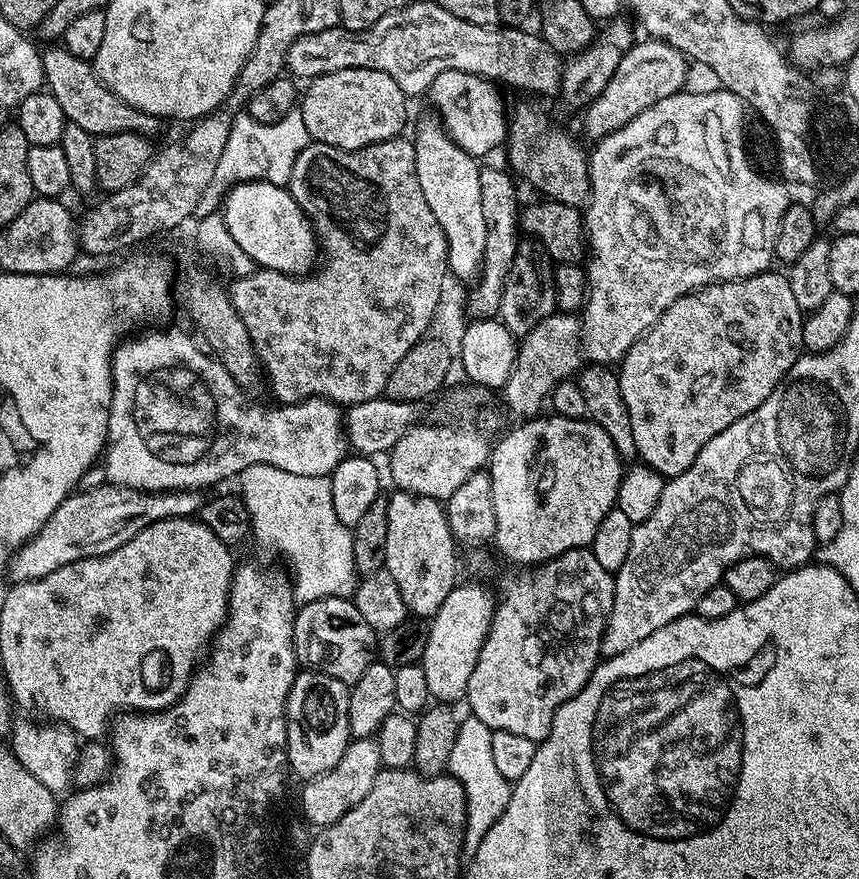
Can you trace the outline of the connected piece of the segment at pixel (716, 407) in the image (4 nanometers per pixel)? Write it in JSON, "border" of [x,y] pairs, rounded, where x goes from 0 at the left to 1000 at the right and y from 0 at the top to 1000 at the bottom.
{"border":[[[903,308],[884,309],[881,314],[874,314],[867,319],[845,319],[836,323],[827,323],[813,332],[807,332],[803,337],[789,339],[789,344],[781,346],[771,357],[771,362],[766,362],[766,366],[759,374],[750,379],[743,389],[738,389],[738,394],[733,394],[726,408],[721,411],[719,427],[723,451],[724,456],[729,460],[730,470],[733,471],[740,518],[761,536],[768,537],[772,543],[781,544],[797,537],[808,526],[808,521],[813,521],[813,512],[817,512],[817,507],[822,507],[822,503],[827,503],[827,498],[831,498],[831,494],[841,494],[841,489],[845,489],[845,485],[859,480],[859,476],[873,471],[882,462],[887,462],[887,457],[892,457],[892,453],[896,453],[899,445],[908,438],[914,425],[922,420],[924,412],[931,408],[936,396],[934,389],[936,359],[929,348],[929,342],[924,340],[924,334],[920,330],[916,313],[912,308]]]}

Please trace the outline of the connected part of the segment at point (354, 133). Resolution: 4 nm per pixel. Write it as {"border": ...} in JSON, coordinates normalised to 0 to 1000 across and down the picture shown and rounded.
{"border":[[[389,80],[363,89],[357,98],[355,105],[353,101],[347,124],[360,156],[367,163],[398,171],[417,171],[435,162],[462,158],[469,151],[466,149],[470,146],[476,115],[463,93],[459,93],[454,84],[445,84],[445,80]]]}

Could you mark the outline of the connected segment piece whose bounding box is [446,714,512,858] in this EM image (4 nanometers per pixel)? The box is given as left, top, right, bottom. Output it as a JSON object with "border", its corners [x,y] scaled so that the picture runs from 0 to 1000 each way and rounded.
{"border":[[[545,812],[541,816],[536,819],[533,837],[529,840],[529,849],[524,852],[524,867],[519,878],[536,891],[542,906],[538,969],[541,975],[548,976],[556,967],[561,953],[566,953],[566,944],[570,944],[570,940],[575,940],[575,935],[580,935],[580,931],[589,922],[596,907],[596,892],[589,885],[584,885],[576,871],[570,850],[573,829],[555,815]]]}

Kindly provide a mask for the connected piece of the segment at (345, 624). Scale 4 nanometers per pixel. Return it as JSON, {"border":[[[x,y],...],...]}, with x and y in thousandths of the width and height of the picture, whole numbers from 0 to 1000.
{"border":[[[374,678],[366,685],[348,688],[340,706],[340,734],[346,752],[355,761],[374,765],[406,780],[426,767],[426,758],[435,754],[439,728],[439,720],[417,699],[413,686],[398,678]]]}

